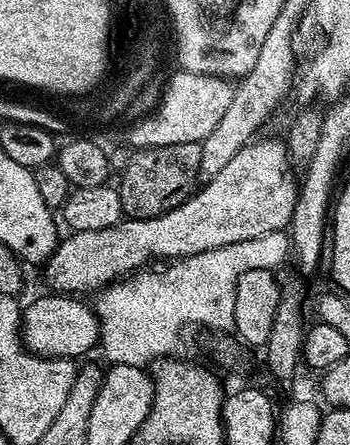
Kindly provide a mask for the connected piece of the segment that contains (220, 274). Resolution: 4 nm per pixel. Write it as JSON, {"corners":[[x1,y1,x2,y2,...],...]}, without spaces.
{"corners":[[284,230,269,231,269,235,257,235,257,239,245,239,241,243,229,243,220,249,198,253,192,257,176,260,167,269,167,277,159,273,140,271,130,279,120,279,108,285,94,298,93,308,99,316,101,350,111,365,150,366,150,361,170,358,183,341,183,329,200,325,211,331,231,331,235,328,234,304,237,302,238,281,247,271,254,269,278,270,283,260,290,258,291,239]]}

